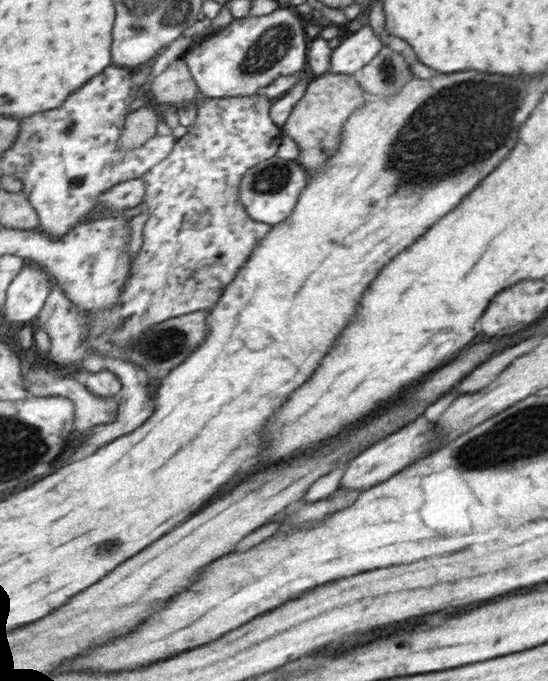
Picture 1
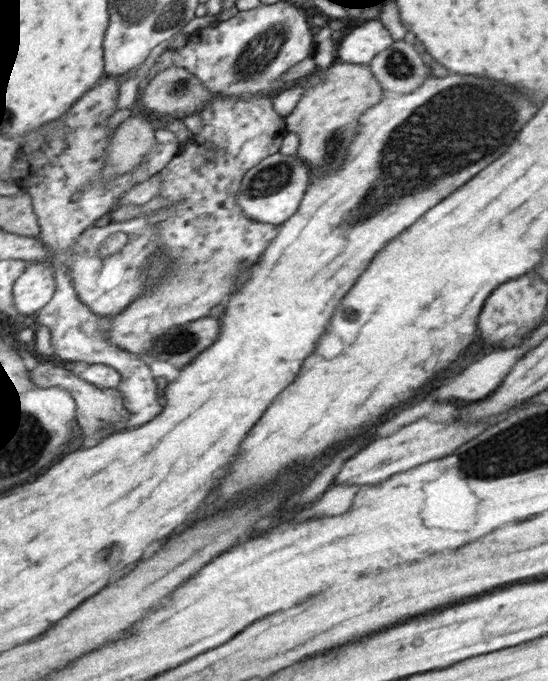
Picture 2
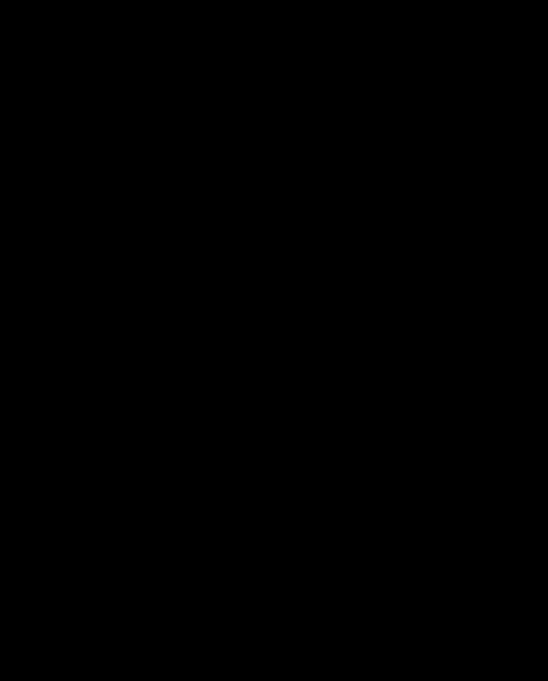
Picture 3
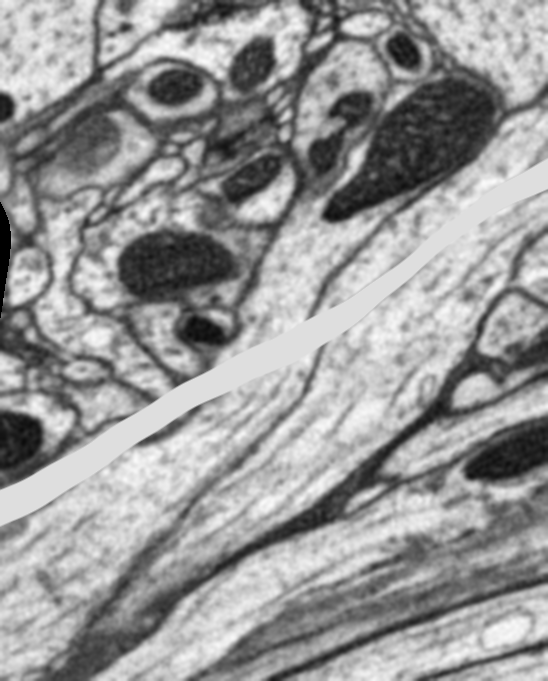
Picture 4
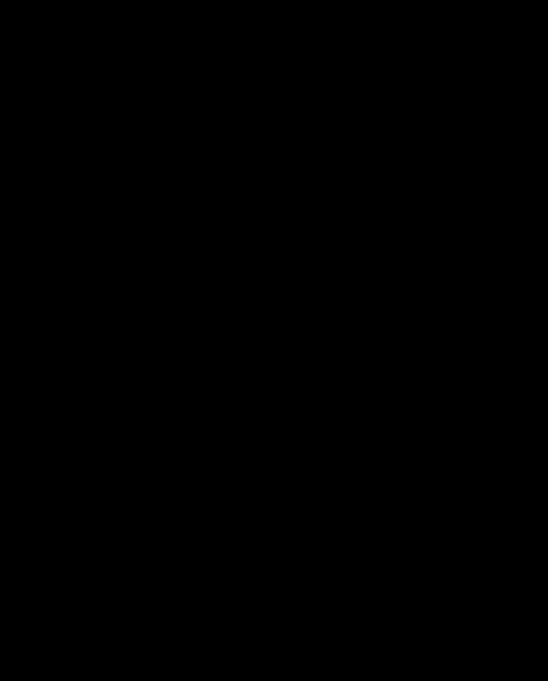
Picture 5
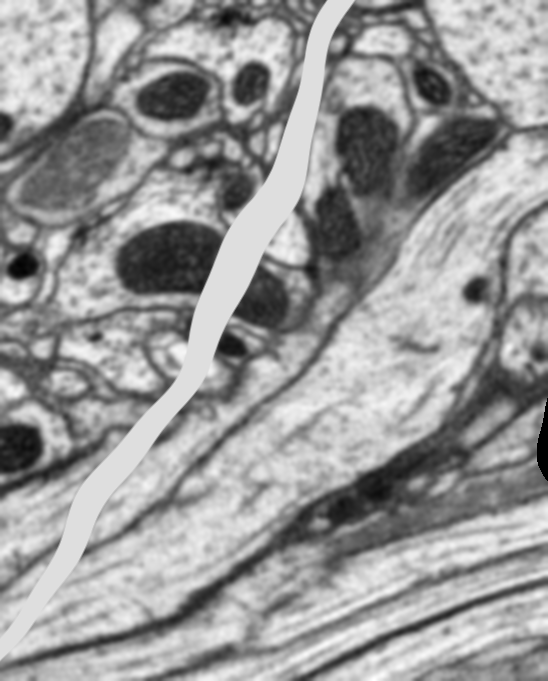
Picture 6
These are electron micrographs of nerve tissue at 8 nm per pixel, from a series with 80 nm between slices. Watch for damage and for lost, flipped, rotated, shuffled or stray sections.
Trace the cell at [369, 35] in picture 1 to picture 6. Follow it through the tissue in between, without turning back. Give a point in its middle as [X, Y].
[391, 41]

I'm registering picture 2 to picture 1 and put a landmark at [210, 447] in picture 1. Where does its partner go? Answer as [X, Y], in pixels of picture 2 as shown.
[210, 450]

